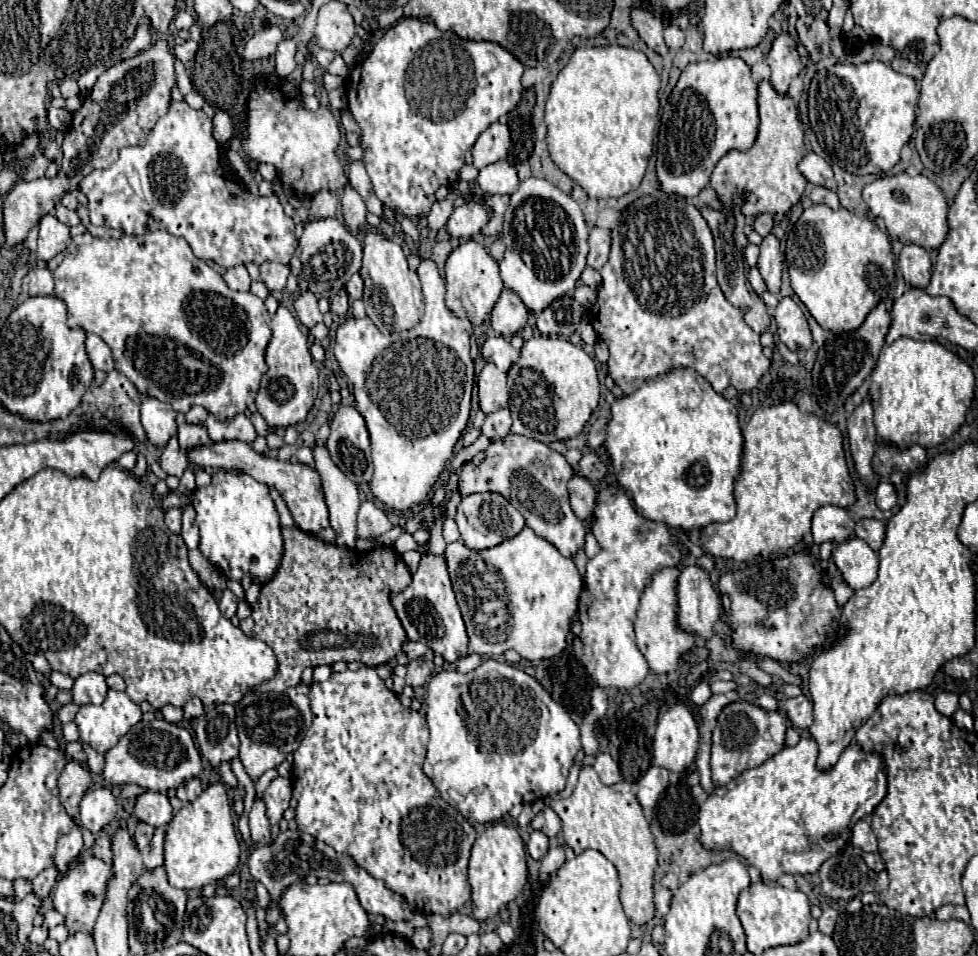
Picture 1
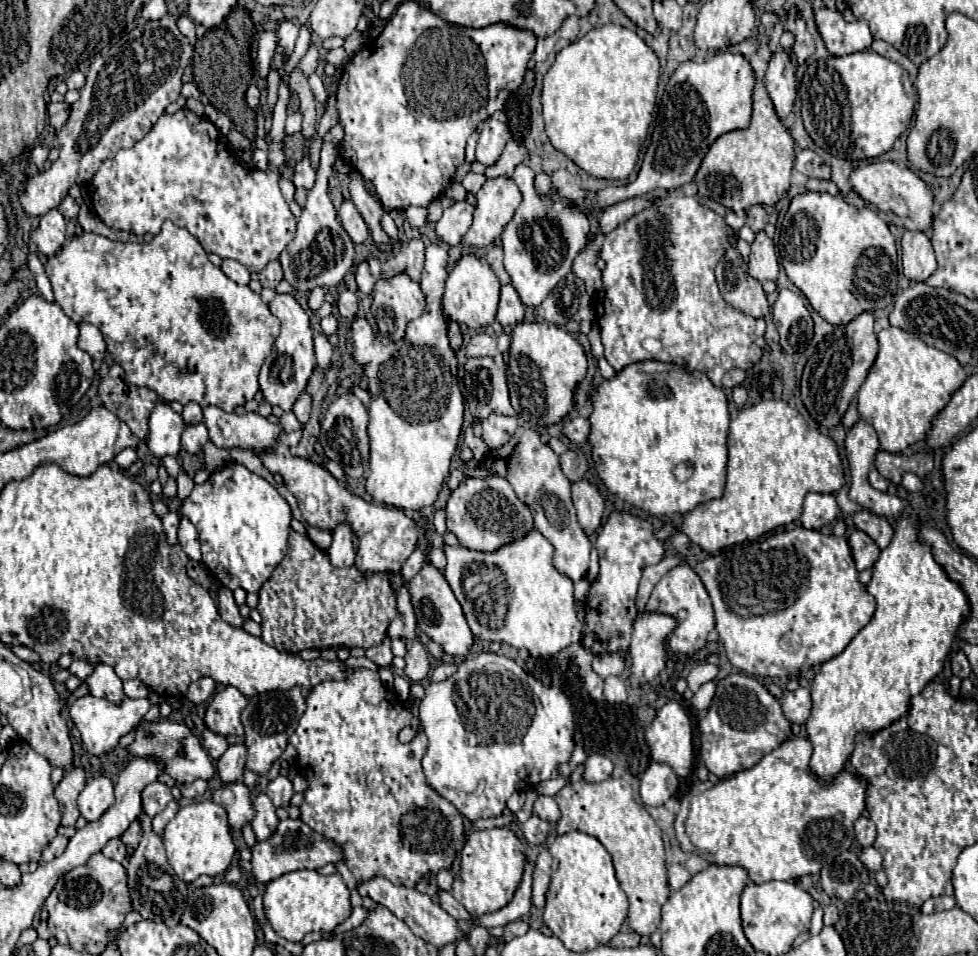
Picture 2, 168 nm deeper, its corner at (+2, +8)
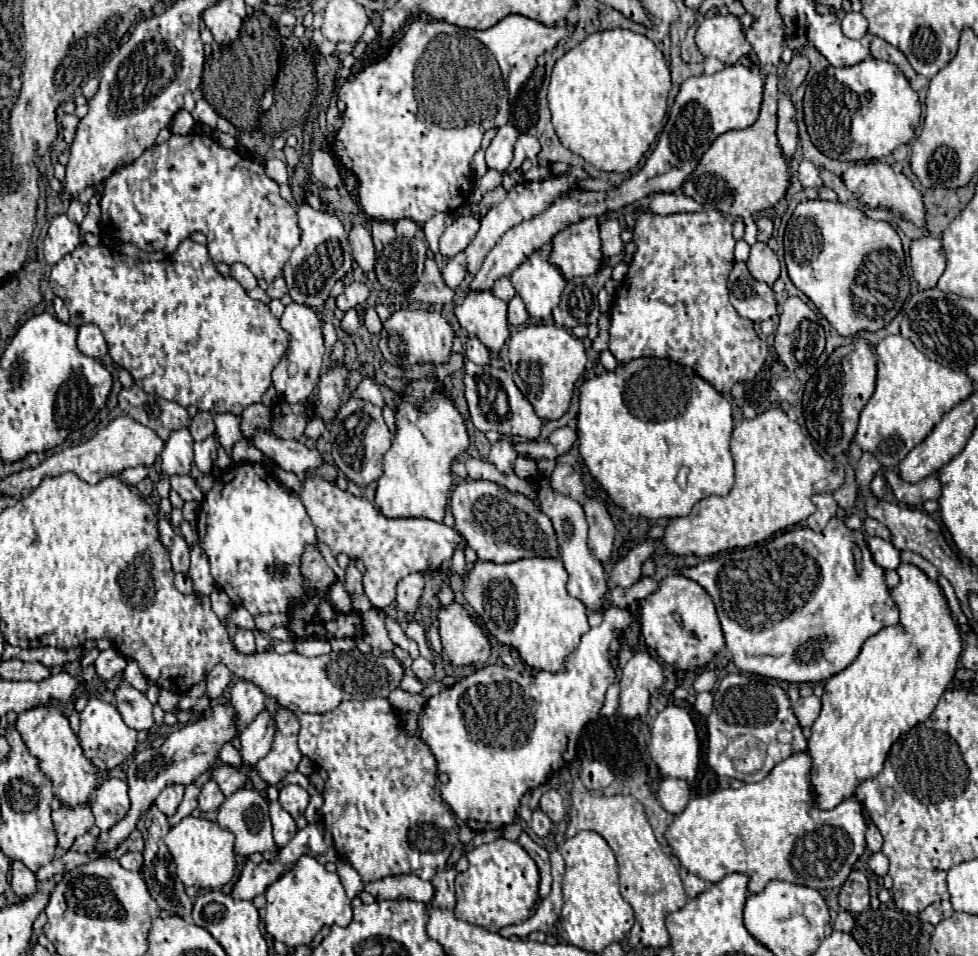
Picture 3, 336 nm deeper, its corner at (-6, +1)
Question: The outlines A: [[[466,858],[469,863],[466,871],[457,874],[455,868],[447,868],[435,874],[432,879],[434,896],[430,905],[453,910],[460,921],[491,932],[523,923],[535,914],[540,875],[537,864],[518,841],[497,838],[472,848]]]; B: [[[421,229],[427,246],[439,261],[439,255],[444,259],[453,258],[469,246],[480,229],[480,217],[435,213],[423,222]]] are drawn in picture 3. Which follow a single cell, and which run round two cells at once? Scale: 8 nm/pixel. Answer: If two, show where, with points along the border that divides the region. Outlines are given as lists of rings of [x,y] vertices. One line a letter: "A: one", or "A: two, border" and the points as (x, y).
A: two, border (457, 874), (453, 881), (455, 894), (453, 910)
B: two, border (455, 217), (439, 236), (437, 243), (439, 254)

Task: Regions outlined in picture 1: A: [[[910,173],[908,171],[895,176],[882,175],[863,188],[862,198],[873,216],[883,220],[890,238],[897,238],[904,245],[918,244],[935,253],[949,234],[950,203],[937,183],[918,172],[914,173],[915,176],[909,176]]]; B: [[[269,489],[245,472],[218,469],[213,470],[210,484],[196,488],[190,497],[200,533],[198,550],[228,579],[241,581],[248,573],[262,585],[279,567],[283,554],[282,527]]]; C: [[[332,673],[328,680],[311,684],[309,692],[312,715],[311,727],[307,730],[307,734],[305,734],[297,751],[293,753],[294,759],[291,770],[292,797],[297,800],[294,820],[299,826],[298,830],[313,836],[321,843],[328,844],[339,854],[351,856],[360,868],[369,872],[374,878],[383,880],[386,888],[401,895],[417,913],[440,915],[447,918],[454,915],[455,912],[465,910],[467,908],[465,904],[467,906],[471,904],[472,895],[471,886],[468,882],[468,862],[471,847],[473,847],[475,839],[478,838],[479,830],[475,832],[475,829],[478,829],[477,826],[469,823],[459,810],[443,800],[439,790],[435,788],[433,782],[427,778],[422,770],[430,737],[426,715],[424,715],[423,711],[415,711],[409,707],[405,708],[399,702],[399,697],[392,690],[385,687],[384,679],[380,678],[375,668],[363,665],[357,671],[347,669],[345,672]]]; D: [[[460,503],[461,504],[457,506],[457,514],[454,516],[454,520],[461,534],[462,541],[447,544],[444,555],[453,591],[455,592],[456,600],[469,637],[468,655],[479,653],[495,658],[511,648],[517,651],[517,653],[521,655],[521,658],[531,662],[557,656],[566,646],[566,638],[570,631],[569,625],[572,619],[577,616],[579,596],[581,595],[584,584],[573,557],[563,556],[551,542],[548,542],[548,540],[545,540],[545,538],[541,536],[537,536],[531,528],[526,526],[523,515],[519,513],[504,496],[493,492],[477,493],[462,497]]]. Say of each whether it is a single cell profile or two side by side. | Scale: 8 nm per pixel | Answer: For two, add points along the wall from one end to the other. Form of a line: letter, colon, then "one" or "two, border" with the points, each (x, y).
A: one
B: one
C: one
D: two, border (525, 526), (507, 539), (483, 549), (472, 549), (461, 541)

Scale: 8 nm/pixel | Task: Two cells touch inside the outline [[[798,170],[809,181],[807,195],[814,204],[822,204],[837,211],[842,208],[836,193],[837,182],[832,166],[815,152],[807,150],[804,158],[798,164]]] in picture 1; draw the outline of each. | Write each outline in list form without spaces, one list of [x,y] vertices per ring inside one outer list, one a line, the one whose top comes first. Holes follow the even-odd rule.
[[[807,150],[804,158],[798,164],[798,170],[809,181],[810,186],[817,185],[836,191],[837,182],[832,166],[815,152]]]
[[[809,186],[809,190],[807,190],[807,195],[809,196],[809,198],[811,198],[811,200],[813,200],[814,204],[825,205],[834,211],[842,208],[836,191],[828,190],[828,188],[823,188],[823,186]]]

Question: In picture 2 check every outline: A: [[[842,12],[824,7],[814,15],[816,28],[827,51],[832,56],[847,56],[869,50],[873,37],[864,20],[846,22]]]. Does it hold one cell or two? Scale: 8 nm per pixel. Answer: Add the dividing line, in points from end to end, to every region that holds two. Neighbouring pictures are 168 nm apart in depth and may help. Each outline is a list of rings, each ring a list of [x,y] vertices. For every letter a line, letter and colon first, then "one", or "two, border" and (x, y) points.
A: one

